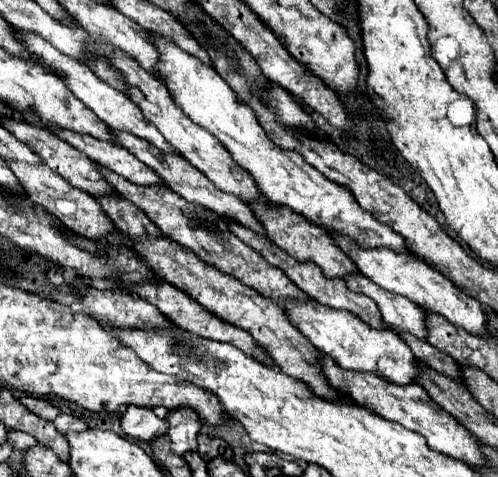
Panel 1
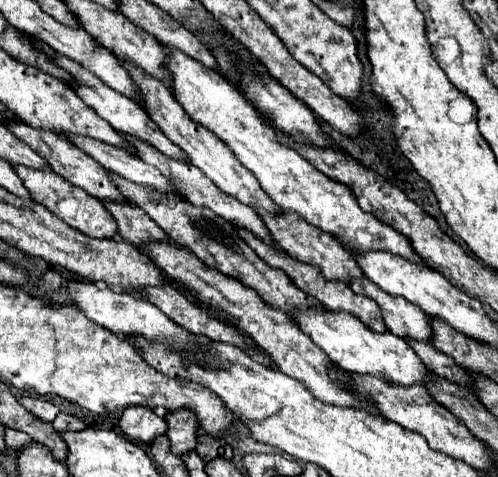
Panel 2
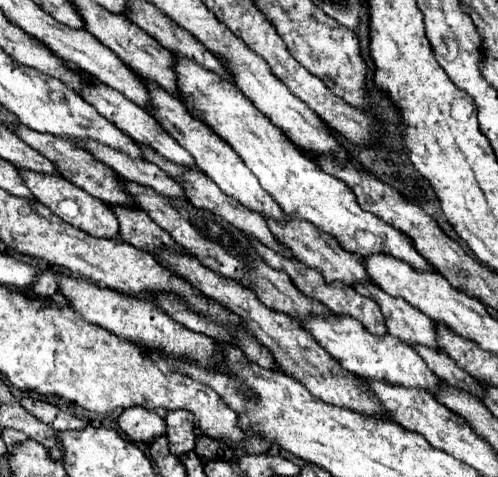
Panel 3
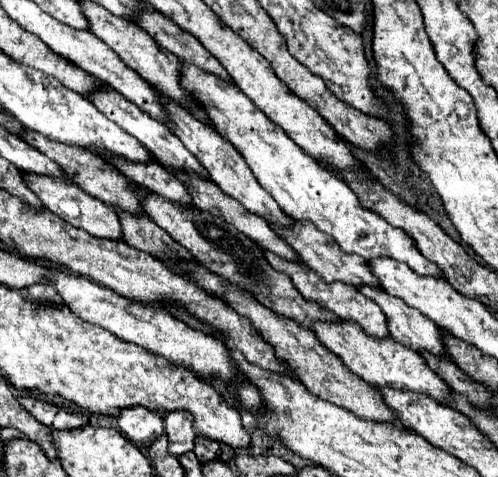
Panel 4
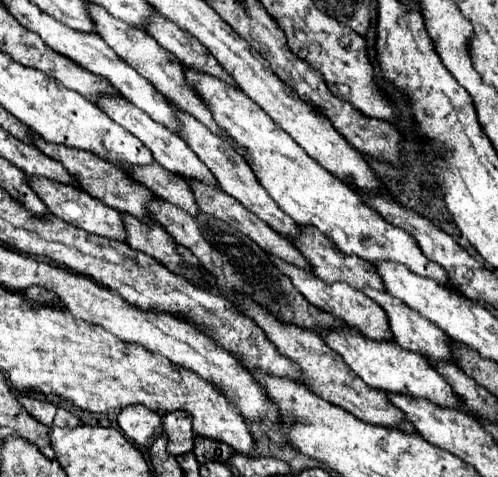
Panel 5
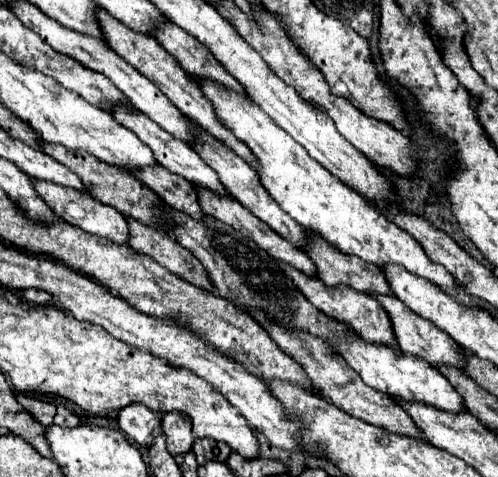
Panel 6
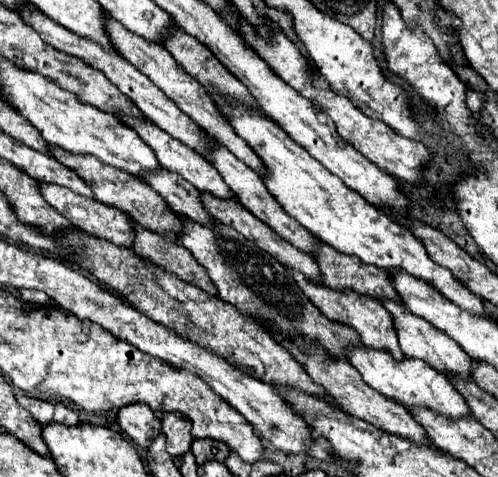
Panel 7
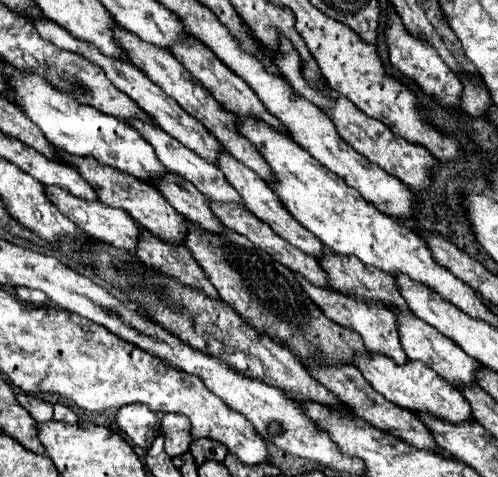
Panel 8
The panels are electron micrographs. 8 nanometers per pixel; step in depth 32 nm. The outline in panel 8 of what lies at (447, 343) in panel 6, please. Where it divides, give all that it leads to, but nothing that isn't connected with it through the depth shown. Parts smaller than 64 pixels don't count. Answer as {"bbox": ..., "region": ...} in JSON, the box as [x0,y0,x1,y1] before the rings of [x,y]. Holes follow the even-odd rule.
{"bbox":[390,306,480,386],"region":[[[390,306],[390,310],[398,318],[400,344],[410,360],[420,360],[420,362],[428,364],[438,376],[444,376],[444,380],[448,380],[450,384],[456,384],[456,386],[458,384],[476,384],[476,372],[480,368],[478,360],[472,360],[470,356],[466,356],[466,352],[456,342],[452,342],[442,332],[436,332],[436,328],[432,328],[428,322],[424,322],[412,314],[402,314],[394,306]]]}

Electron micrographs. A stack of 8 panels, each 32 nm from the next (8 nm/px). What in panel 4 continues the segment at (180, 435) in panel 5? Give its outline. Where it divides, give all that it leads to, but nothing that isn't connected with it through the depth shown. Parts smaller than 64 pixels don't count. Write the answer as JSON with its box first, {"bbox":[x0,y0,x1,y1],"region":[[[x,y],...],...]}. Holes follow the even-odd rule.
{"bbox":[164,410,194,456],"region":[[[176,410],[168,412],[164,418],[166,424],[166,436],[168,436],[168,452],[172,456],[180,456],[184,452],[190,452],[194,448],[194,428],[192,428],[194,416],[186,410]]]}

